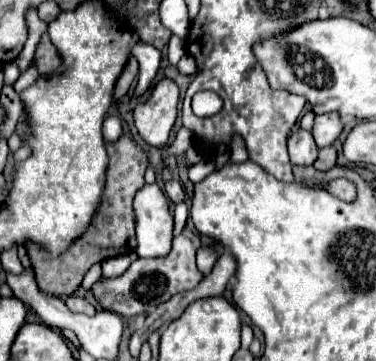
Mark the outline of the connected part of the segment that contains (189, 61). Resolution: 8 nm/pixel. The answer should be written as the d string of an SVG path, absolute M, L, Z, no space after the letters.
M185 53L185 55L180 59L177 68L179 72L184 75L195 74L198 71L196 61L188 53Z

